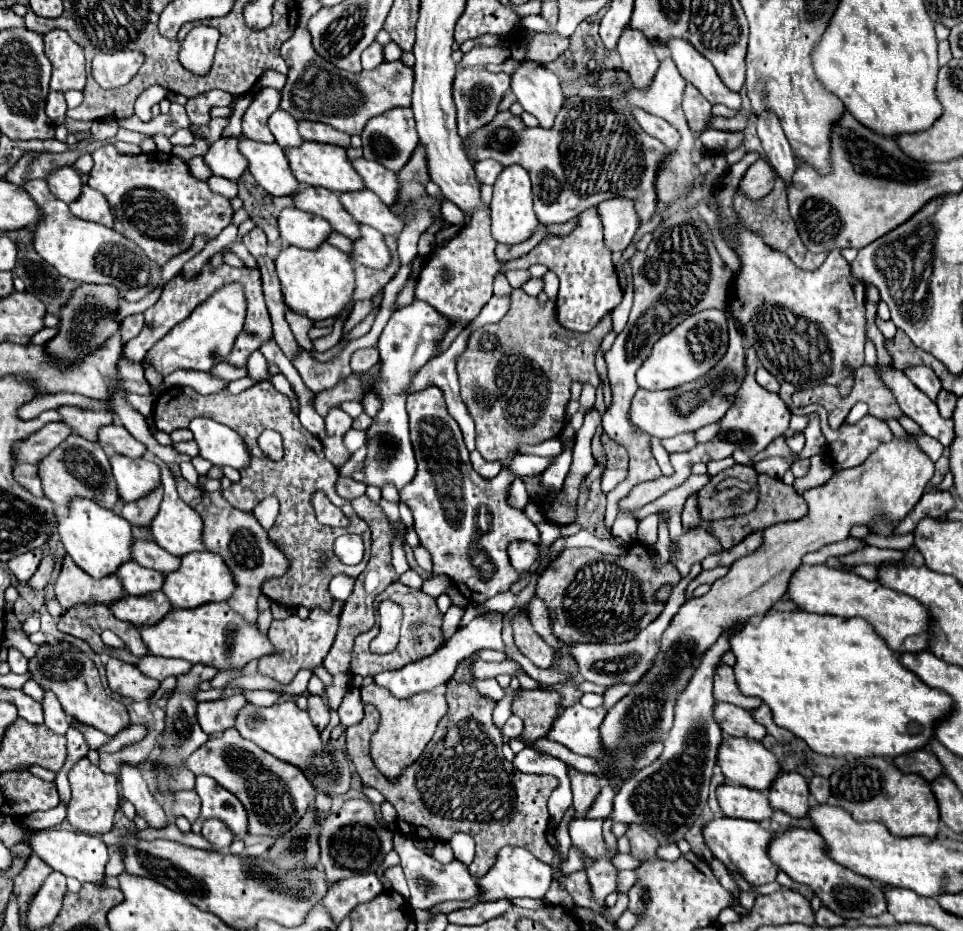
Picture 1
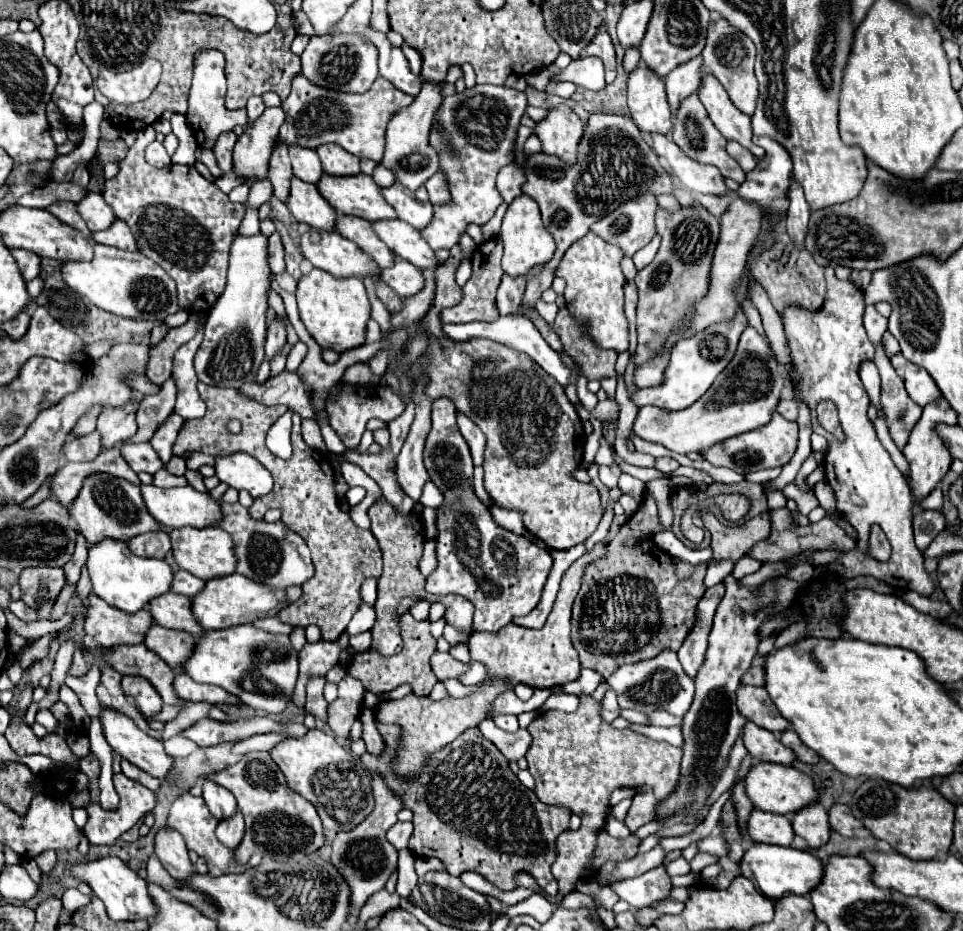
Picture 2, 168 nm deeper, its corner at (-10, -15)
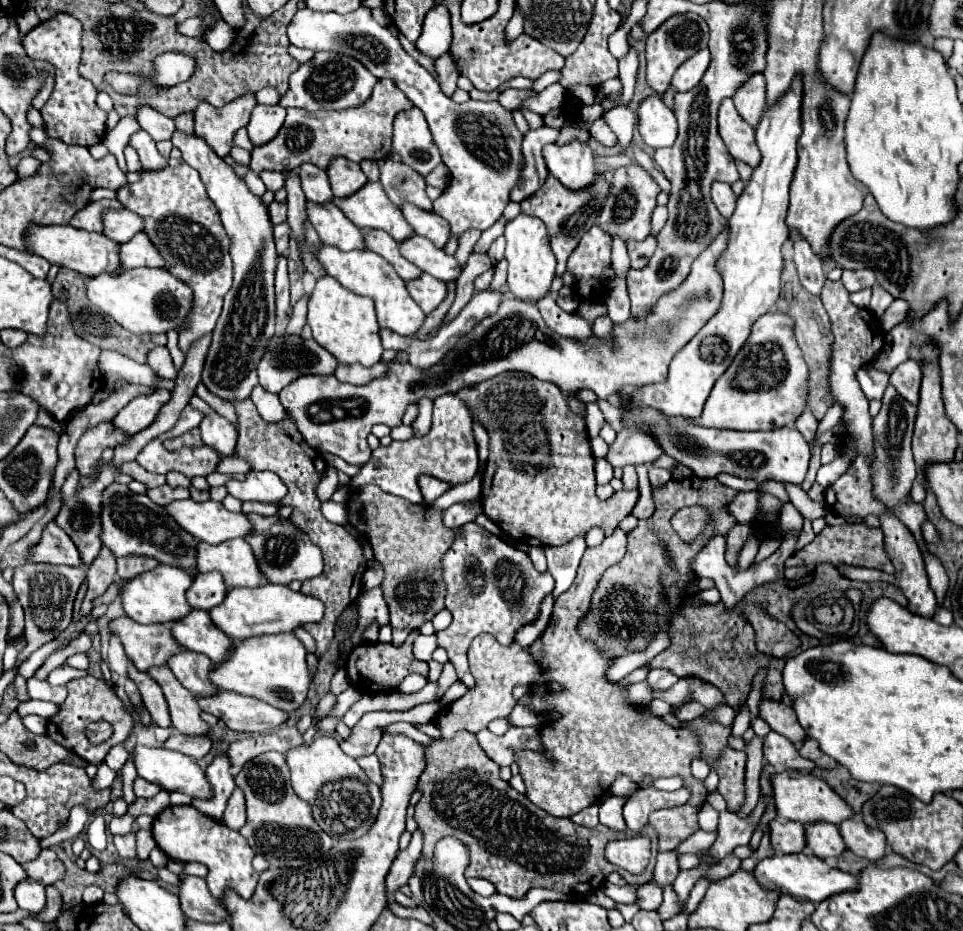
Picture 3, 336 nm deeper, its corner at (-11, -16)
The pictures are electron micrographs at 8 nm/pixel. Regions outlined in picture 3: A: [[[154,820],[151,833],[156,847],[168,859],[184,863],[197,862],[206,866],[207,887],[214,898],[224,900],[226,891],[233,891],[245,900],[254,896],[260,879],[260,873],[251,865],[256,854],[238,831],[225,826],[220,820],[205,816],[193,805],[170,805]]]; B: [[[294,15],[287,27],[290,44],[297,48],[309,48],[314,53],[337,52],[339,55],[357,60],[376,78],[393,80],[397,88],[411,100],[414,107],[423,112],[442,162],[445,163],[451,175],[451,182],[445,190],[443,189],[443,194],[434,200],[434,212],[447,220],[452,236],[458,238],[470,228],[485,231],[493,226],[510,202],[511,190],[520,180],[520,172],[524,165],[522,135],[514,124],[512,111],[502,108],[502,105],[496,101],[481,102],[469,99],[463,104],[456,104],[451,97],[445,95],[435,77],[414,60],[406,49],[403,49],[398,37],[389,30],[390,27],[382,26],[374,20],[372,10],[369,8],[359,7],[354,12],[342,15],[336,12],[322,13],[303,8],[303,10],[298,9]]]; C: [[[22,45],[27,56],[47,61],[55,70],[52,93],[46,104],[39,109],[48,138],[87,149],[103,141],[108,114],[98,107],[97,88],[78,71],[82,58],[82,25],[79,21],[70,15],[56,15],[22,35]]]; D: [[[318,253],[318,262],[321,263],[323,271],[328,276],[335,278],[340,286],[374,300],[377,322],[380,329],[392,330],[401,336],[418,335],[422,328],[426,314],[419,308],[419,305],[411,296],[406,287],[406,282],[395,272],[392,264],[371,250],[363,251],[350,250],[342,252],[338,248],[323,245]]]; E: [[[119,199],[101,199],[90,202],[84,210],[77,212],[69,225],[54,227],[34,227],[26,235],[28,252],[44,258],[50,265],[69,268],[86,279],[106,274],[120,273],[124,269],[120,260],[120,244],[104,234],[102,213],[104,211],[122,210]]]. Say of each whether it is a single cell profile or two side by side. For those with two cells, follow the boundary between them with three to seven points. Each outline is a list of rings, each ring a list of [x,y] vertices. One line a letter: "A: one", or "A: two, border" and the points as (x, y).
A: one
B: one
C: one
D: one
E: two, border (69, 225), (86, 231), (103, 233)

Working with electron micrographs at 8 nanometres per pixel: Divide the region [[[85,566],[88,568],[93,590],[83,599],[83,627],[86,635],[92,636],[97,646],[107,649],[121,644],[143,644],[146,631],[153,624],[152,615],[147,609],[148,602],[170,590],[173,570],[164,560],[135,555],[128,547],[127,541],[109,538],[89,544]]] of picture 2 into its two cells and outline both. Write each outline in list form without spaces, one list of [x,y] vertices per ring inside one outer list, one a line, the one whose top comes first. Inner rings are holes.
[[[101,539],[89,544],[85,566],[88,568],[92,590],[99,599],[121,611],[136,613],[147,608],[148,602],[170,590],[173,570],[164,560],[135,555],[127,541]]]
[[[94,592],[83,601],[84,631],[94,638],[97,646],[109,649],[121,644],[143,644],[146,631],[153,624],[150,610],[121,611],[99,599]]]

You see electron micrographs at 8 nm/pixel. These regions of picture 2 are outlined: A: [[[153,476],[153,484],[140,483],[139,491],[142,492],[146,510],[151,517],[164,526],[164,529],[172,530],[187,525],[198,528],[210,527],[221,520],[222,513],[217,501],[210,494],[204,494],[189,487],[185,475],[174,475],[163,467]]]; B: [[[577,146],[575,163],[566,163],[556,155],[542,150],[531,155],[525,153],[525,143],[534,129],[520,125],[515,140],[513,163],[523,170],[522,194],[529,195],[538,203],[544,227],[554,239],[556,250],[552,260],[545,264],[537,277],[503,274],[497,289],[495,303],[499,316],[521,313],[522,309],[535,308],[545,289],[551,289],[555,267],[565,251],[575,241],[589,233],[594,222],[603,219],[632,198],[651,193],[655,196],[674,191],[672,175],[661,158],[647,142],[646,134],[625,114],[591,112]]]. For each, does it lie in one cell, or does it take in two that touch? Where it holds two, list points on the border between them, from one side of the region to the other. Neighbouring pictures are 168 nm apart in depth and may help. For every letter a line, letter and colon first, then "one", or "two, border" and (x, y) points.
A: two, border (152, 484), (164, 488), (179, 485), (187, 486)
B: two, border (527, 276), (520, 302), (523, 307)

